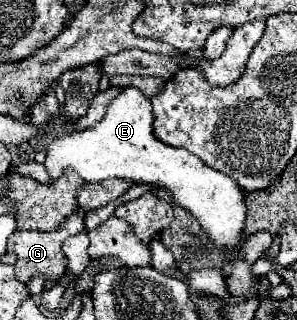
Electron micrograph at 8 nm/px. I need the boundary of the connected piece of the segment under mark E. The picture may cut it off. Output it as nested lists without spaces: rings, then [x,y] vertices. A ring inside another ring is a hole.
[[[125,87],[109,103],[105,117],[95,127],[59,135],[47,145],[45,167],[47,167],[47,173],[51,175],[51,181],[57,181],[67,169],[73,169],[85,183],[99,183],[99,181],[117,177],[117,179],[129,179],[129,181],[135,181],[135,183],[149,183],[149,185],[155,185],[155,187],[163,187],[163,189],[173,193],[175,201],[181,207],[185,207],[187,211],[191,211],[199,219],[203,231],[209,233],[215,247],[219,247],[223,251],[233,251],[235,247],[239,247],[239,241],[241,241],[239,235],[243,231],[243,221],[245,221],[245,203],[243,203],[241,187],[235,181],[231,181],[227,175],[207,167],[191,151],[171,147],[171,145],[163,143],[161,139],[157,139],[155,133],[153,133],[153,121],[155,121],[155,117],[153,117],[151,101],[139,89]]]

